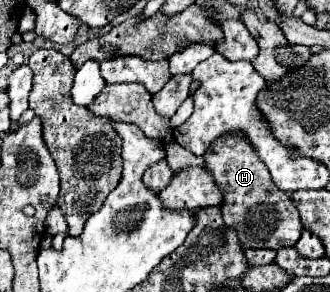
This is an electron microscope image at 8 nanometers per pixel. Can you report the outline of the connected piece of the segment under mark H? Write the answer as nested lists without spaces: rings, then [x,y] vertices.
[[[242,132],[222,134],[212,142],[204,154],[206,168],[218,180],[224,190],[222,216],[224,224],[234,228],[242,248],[272,248],[280,250],[284,246],[294,246],[302,234],[302,222],[298,208],[294,206],[288,192],[282,192],[270,178],[266,164],[258,158],[256,150]]]

